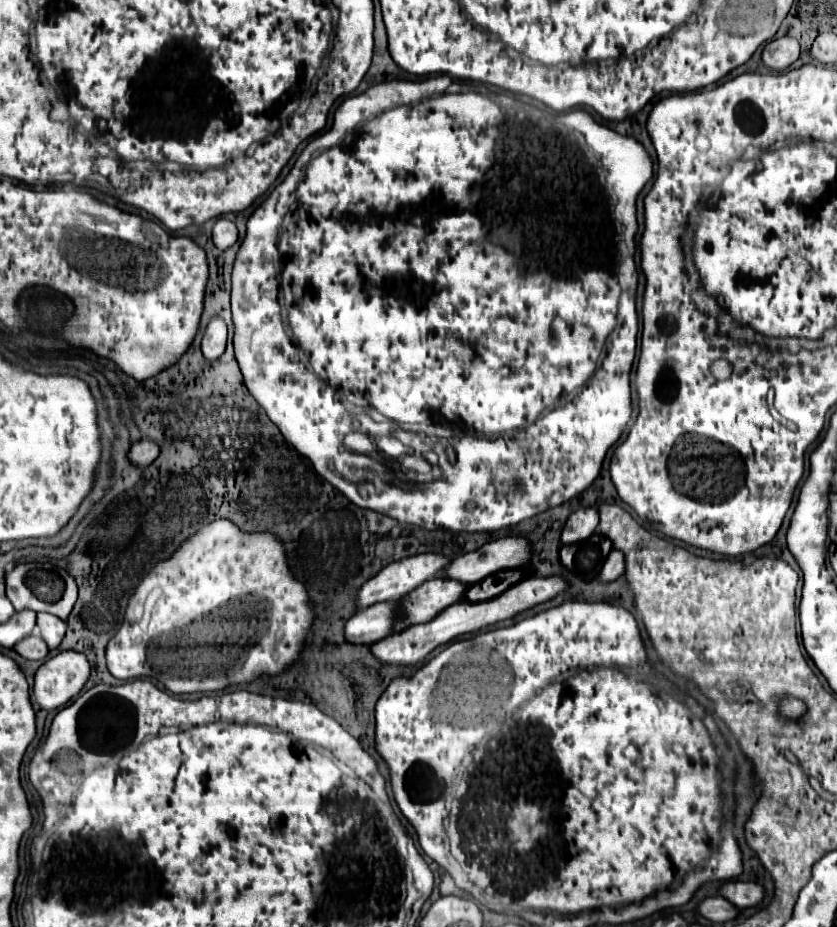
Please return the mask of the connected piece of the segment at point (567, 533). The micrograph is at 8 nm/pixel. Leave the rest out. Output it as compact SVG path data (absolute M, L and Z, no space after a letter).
M589 507L589 509L575 511L563 527L561 545L575 545L575 543L581 543L581 541L589 539L593 535L593 531L597 529L597 523L599 523L597 509Z

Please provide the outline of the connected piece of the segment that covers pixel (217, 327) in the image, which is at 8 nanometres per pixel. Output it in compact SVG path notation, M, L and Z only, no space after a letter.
M217 315L209 321L209 325L203 333L203 339L201 339L201 351L203 351L205 359L209 359L209 361L219 359L225 351L225 343L227 343L227 325Z

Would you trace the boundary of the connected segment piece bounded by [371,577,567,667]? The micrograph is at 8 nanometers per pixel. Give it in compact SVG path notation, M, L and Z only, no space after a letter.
M529 577L517 585L513 585L511 589L507 589L505 593L501 593L499 597L491 599L491 601L481 601L481 603L455 603L447 609L443 609L433 621L425 623L425 625L415 625L415 627L407 627L405 631L401 633L395 633L395 635L389 635L377 643L371 645L371 653L375 655L375 659L379 663L385 663L385 665L403 665L403 667L413 667L417 665L419 661L423 661L435 647L439 647L441 643L449 643L451 639L459 637L459 635L465 635L465 633L473 633L473 631L479 631L487 625L493 625L497 621L503 621L503 619L509 619L509 617L515 617L517 613L521 611L527 611L531 609L533 605L539 605L543 601L549 601L553 599L555 595L559 595L561 591L565 591L565 581L561 577Z

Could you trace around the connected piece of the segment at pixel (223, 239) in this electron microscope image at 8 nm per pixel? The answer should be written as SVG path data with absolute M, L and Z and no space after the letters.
M219 219L213 227L213 243L217 249L221 251L227 251L229 247L233 247L237 243L237 227L227 221L227 219Z

